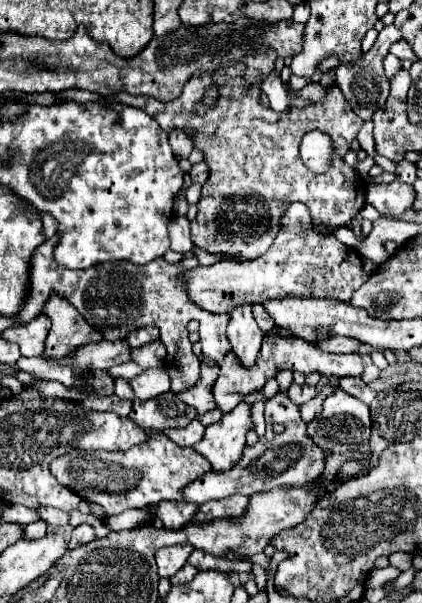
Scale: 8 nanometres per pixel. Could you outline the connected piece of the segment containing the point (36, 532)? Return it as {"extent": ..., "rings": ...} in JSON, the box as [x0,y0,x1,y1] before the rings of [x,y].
{"extent":[25,522,47,540],"rings":[[[33,522],[33,524],[25,526],[25,538],[29,538],[29,540],[43,538],[45,534],[47,534],[47,524],[45,522]]]}

